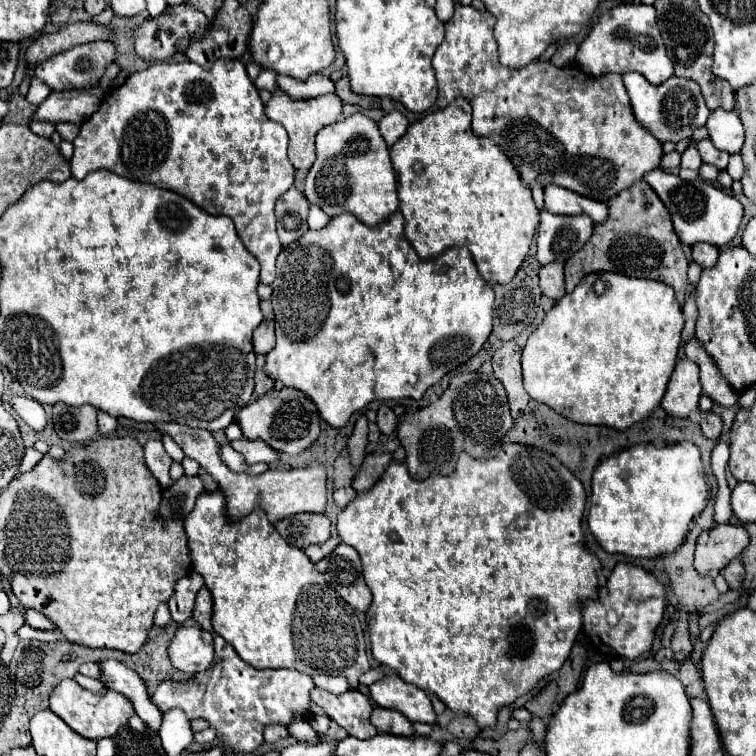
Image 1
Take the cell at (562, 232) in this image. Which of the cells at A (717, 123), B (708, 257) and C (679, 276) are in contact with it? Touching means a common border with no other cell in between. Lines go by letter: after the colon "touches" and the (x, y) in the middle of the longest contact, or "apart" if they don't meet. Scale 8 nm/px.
A: apart
B: apart
C: touches (582, 245)

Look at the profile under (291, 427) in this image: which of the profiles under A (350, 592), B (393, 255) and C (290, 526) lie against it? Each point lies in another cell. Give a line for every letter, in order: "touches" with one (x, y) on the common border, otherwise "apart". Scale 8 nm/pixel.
A: apart
B: touches (307, 397)
C: apart

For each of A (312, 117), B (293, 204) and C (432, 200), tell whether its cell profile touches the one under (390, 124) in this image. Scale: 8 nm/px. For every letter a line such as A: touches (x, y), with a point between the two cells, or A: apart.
A: apart
B: apart
C: touches (401, 136)

